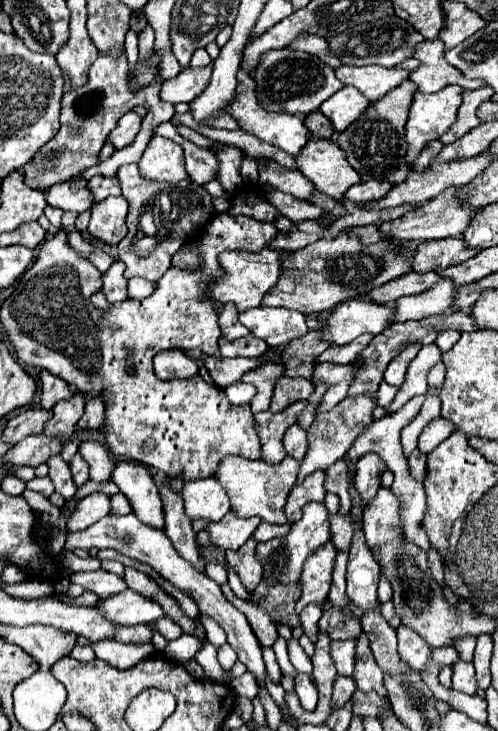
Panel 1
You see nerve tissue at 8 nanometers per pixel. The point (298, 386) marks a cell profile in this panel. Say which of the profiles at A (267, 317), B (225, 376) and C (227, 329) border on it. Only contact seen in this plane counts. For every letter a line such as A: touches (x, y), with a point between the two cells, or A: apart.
A: apart
B: apart
C: apart

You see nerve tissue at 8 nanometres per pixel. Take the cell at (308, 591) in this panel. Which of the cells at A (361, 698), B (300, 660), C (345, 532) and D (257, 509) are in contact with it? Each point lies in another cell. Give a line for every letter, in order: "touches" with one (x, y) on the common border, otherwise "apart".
A: apart
B: apart
C: touches (334, 546)
D: apart

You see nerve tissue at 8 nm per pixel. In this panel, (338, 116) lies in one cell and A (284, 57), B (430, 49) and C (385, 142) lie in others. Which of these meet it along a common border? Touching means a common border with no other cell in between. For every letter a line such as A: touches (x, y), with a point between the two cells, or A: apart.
A: touches (330, 96)
B: apart
C: touches (354, 120)

